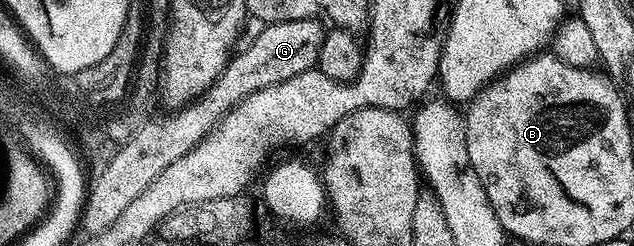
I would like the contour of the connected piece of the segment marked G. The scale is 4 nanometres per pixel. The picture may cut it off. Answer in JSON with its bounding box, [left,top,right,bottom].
[83,19,327,230]

